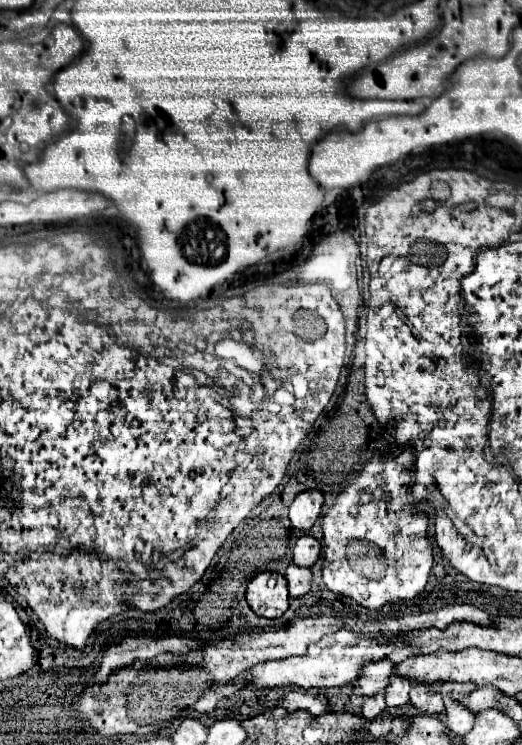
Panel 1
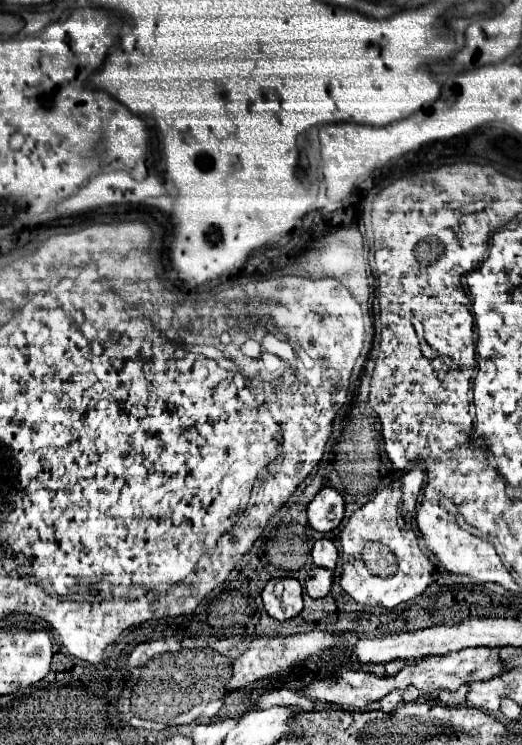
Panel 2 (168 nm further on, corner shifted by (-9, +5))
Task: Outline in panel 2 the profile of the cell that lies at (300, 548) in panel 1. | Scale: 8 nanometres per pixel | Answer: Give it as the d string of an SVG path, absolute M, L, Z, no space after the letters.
M323 537L323 539L315 541L311 555L313 555L313 561L315 561L315 565L317 565L317 567L331 569L331 571L337 567L339 553L337 553L337 547L333 545L333 541L331 541L331 539L327 539L327 537Z

